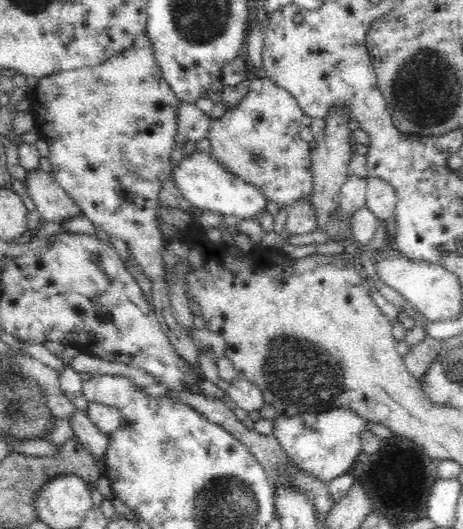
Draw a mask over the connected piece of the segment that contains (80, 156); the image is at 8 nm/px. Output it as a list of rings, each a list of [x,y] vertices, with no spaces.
[[[146,31],[140,32],[131,48],[103,64],[57,72],[40,79],[35,88],[29,90],[29,101],[35,128],[49,145],[48,159],[51,162],[49,173],[56,183],[73,197],[73,202],[80,208],[80,212],[94,226],[100,226],[107,234],[127,244],[128,253],[134,260],[133,264],[152,282],[152,304],[162,331],[169,337],[182,361],[187,361],[193,369],[196,369],[197,374],[201,374],[200,350],[195,347],[190,334],[177,323],[172,313],[165,281],[164,256],[161,254],[165,244],[164,233],[157,223],[157,200],[160,190],[163,182],[172,174],[171,153],[175,147],[175,116],[181,102],[162,78]]]

